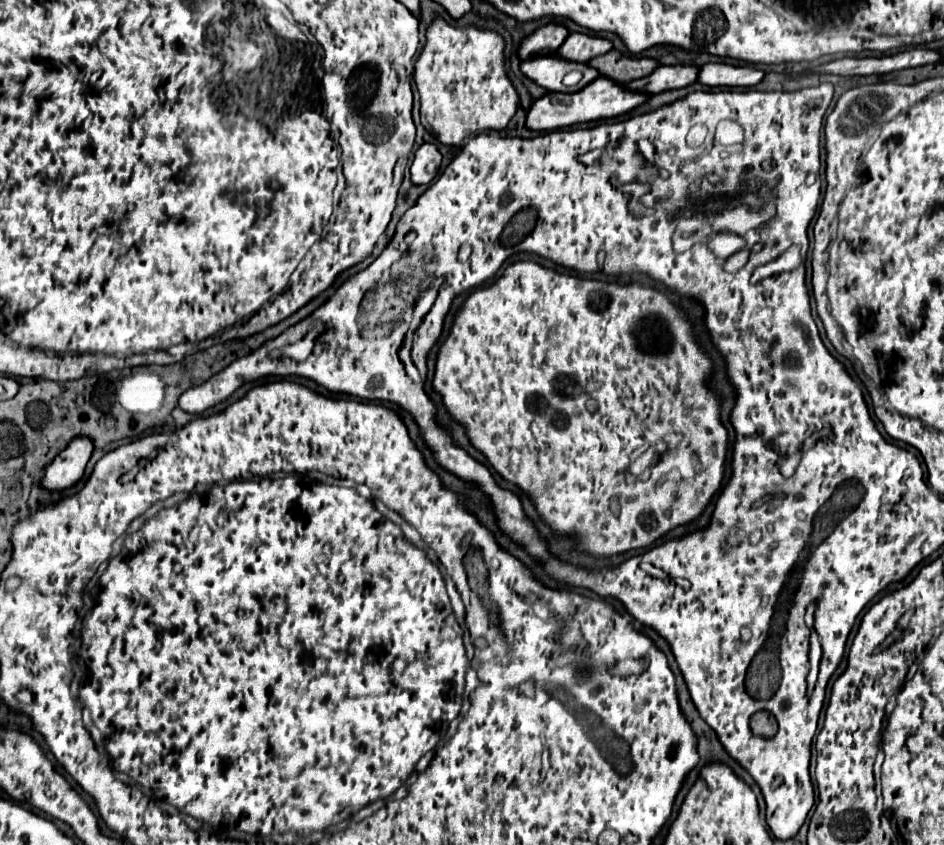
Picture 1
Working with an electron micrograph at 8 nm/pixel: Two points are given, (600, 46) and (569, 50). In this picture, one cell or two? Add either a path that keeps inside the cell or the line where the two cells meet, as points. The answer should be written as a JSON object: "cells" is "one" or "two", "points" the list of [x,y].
{"cells":"one","points":[[586,39]]}

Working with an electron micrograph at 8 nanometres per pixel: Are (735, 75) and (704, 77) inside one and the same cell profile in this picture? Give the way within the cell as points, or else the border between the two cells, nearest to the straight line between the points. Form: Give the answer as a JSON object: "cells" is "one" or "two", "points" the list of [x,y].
{"cells":"one","points":[[719,67]]}

